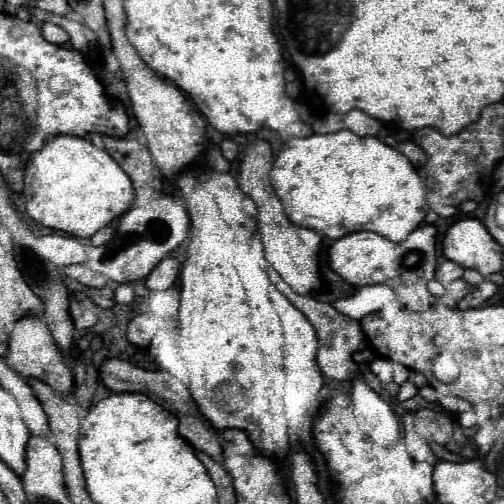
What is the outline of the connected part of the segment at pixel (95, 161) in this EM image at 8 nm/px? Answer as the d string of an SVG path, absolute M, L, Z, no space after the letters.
M55 135L29 157L21 193L31 219L73 237L95 235L115 217L121 217L135 199L129 177L113 157L105 149L97 149L89 139L75 135Z

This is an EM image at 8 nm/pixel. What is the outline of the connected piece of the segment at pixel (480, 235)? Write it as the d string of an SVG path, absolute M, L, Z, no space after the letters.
M479 219L455 221L443 237L443 255L461 267L477 269L483 277L502 271L503 247Z

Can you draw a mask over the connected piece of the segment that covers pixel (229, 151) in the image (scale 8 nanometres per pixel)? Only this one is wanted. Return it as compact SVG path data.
M223 139L219 147L221 147L221 153L223 153L223 157L227 161L233 161L237 157L237 153L239 153L239 145L233 139Z

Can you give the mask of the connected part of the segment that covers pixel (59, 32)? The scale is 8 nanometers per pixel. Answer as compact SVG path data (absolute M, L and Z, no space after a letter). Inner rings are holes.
M43 23L41 25L41 35L43 35L45 41L55 43L55 45L65 45L67 43L67 33L59 25L53 25L53 23Z

